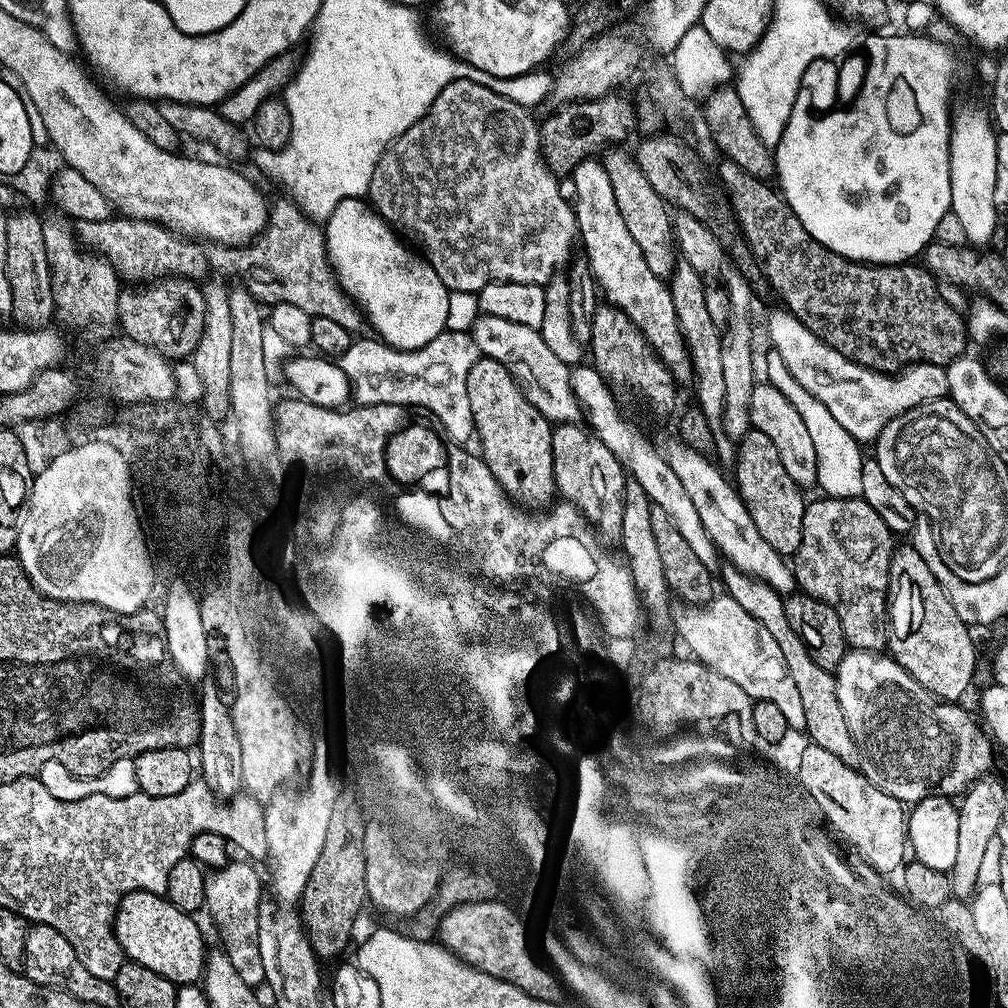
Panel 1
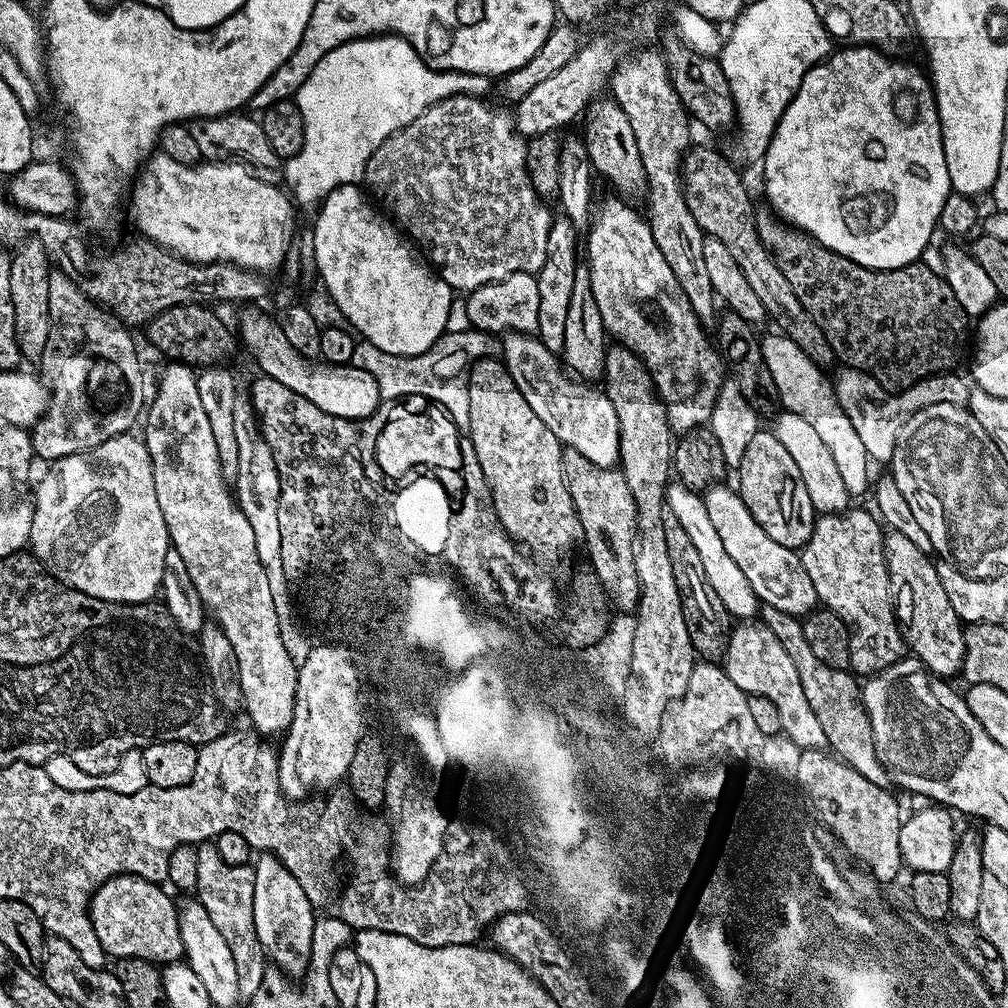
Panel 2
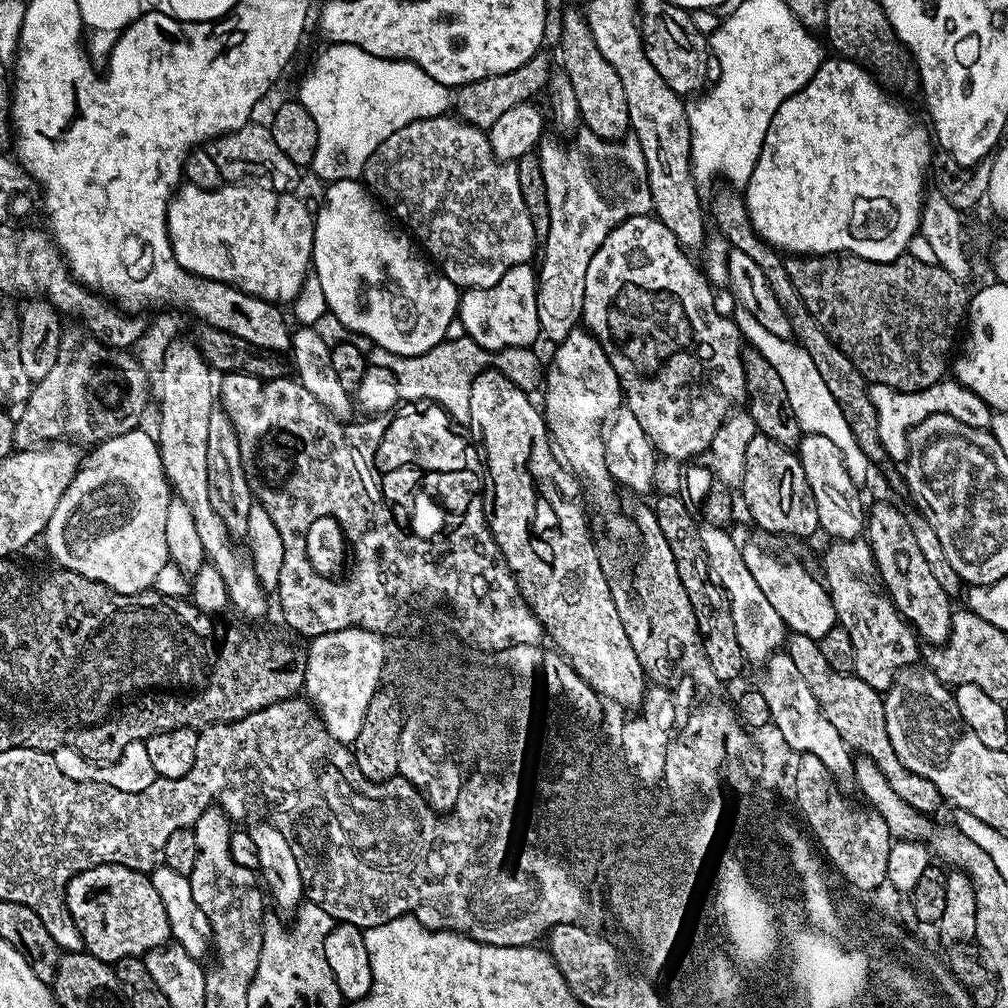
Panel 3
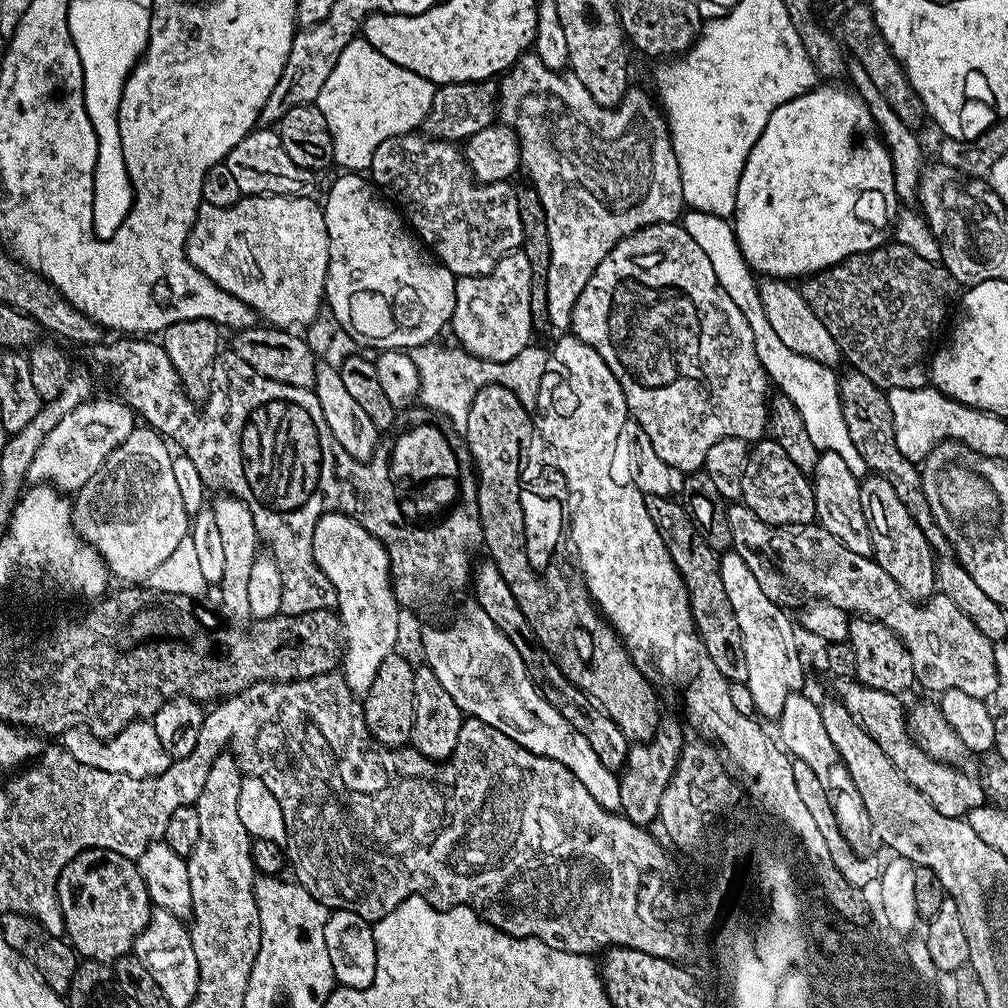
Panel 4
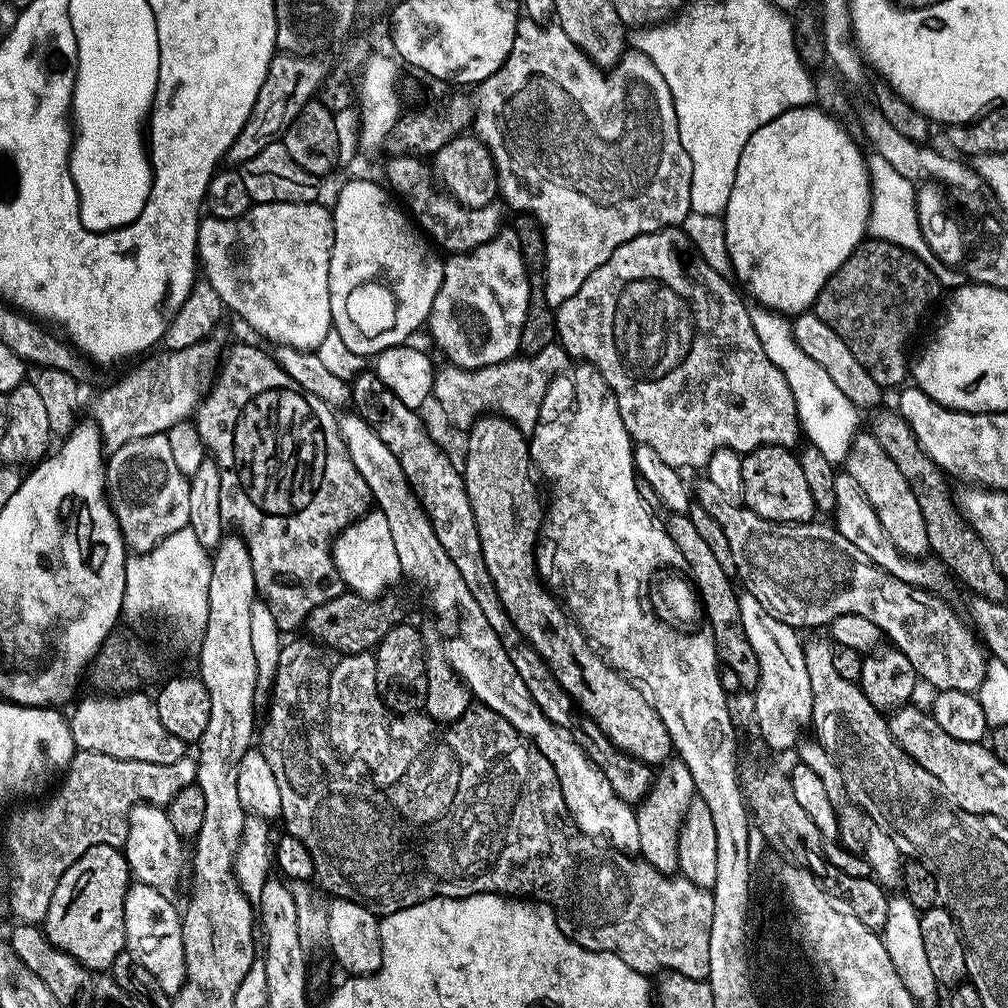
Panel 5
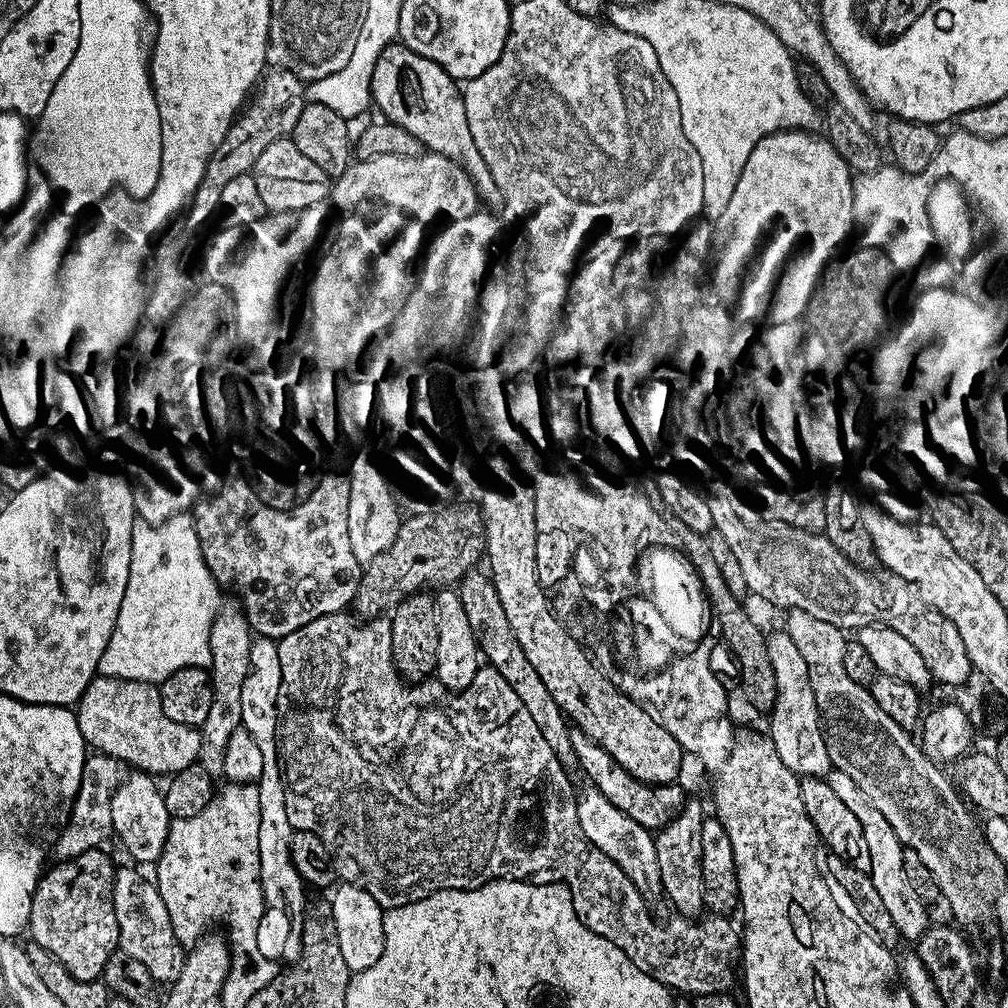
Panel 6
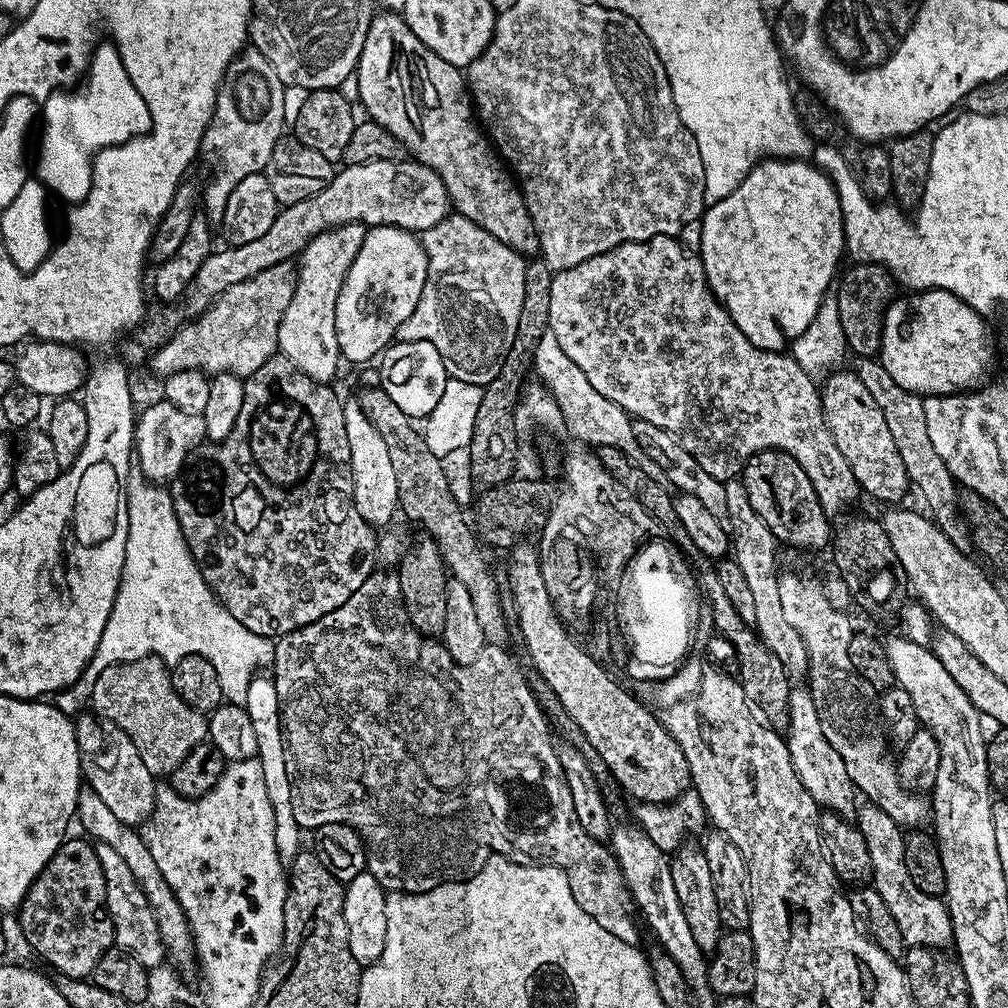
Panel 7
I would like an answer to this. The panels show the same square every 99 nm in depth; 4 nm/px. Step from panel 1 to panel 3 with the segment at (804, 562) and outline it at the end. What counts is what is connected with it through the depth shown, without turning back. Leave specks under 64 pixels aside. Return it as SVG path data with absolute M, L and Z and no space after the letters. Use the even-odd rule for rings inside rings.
M867 539L838 540L829 545L824 552L822 580L833 600L839 624L844 627L846 634L850 634L850 642L854 642L854 675L875 692L884 694L900 671L921 659L921 641L891 599L868 581L871 576L877 575L877 570L876 559L872 556L872 547Z

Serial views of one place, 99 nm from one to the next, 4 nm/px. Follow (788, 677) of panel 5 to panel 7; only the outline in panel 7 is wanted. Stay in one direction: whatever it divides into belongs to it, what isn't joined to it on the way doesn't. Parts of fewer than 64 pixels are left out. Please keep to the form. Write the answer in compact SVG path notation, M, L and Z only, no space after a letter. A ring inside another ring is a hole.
M793 687L790 694L790 722L786 733L790 762L810 798L821 808L836 812L839 816L852 818L858 807L858 793L850 774L846 774L846 762L838 755L838 750L826 742L826 734L822 734L822 722L818 718L818 710L814 706L814 698L807 687Z

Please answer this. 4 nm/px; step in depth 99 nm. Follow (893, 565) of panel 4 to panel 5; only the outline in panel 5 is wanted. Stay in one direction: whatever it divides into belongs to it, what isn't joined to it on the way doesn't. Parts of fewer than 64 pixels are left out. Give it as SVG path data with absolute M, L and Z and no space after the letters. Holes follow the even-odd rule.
M857 431L855 438L852 439L852 449L848 452L846 470L854 482L864 491L864 496L874 506L878 514L878 520L890 534L890 542L903 556L909 558L924 558L929 555L929 546L926 534L926 521L922 518L922 509L918 506L918 498L914 498L912 484L906 482L906 474L898 470L898 462L882 450L882 442L874 438L871 431Z

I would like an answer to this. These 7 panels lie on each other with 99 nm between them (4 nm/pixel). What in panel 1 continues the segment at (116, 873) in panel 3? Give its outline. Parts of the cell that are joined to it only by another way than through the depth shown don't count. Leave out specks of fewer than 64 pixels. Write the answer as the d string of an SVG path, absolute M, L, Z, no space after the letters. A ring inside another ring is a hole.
M128 892L116 911L116 937L125 957L131 963L141 964L154 974L162 974L172 984L196 984L203 977L206 947L204 936L187 912L178 910L159 892Z

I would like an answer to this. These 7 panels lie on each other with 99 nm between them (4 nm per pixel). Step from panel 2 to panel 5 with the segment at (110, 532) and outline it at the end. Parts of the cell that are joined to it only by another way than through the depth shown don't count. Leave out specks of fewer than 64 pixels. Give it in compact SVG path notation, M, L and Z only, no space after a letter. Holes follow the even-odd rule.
M165 433L150 434L146 438L134 438L134 442L126 442L106 460L106 491L112 506L112 513L120 523L124 535L124 543L133 553L148 552L158 546L170 534L189 527L190 518L190 486L189 477L178 470L174 462L174 453L170 450L170 442Z

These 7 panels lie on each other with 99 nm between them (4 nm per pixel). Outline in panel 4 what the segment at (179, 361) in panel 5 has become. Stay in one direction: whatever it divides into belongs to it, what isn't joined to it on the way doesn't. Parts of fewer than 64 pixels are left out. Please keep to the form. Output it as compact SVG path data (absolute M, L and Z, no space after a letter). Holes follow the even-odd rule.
M89 398L66 413L46 434L34 462L30 462L27 479L32 482L51 482L61 493L75 494L90 478L94 478L106 458L138 427L137 417L123 399L95 400Z

